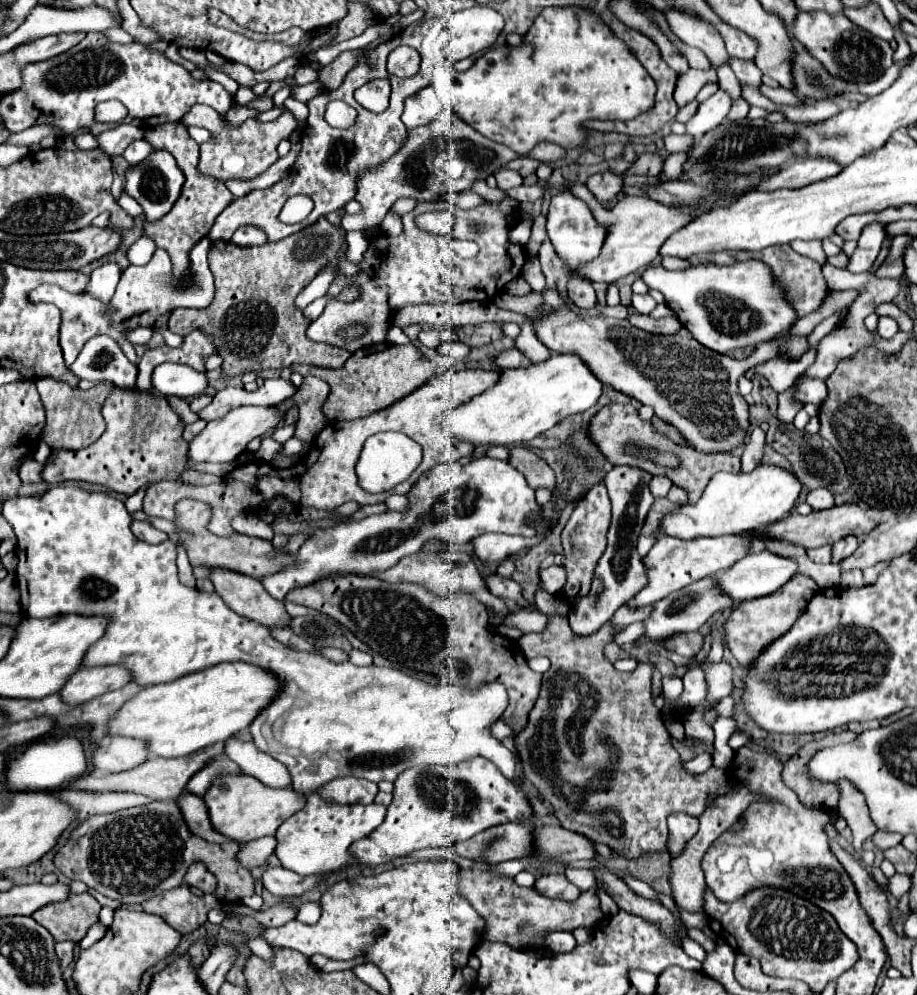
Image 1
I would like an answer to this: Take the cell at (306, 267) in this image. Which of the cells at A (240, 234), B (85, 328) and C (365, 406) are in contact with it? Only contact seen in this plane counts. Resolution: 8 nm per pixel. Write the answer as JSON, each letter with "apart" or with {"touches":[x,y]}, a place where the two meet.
{"A":{"touches":[247,246]},"B":{"touches":[213,286]},"C":{"touches":[320,366]}}

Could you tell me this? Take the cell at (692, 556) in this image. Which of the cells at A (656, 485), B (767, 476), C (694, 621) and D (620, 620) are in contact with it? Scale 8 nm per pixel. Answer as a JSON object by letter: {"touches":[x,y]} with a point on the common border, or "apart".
{"A":"apart","B":{"touches":[701,536]},"C":{"touches":[683,587]},"D":{"touches":[638,607]}}

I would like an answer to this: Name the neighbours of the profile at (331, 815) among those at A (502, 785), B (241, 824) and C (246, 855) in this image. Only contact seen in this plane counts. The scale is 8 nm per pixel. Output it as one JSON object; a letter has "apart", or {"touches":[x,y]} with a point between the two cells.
{"A":{"touches":[365,837]},"B":{"touches":[292,815]},"C":{"touches":[277,843]}}

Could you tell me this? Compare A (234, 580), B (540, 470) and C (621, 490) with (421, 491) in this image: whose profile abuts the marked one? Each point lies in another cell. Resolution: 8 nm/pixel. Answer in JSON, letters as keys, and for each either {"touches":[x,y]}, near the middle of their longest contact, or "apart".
{"A":{"touches":[268,592]},"B":{"touches":[522,475]},"C":"apart"}

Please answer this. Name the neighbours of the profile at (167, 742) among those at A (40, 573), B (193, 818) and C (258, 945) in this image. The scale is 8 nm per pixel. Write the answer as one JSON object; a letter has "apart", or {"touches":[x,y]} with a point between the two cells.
{"A":{"touches":[231,661]},"B":"apart","C":"apart"}

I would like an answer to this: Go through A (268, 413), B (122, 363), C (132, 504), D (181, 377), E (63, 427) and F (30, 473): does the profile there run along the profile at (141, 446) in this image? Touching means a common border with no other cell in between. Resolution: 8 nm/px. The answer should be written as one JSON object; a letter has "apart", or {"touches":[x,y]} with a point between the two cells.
{"A":{"touches":[188,450]},"B":{"touches":[123,387]},"C":{"touches":[139,489]},"D":{"touches":[160,393]},"E":{"touches":[100,436]},"F":{"touches":[41,473]}}

